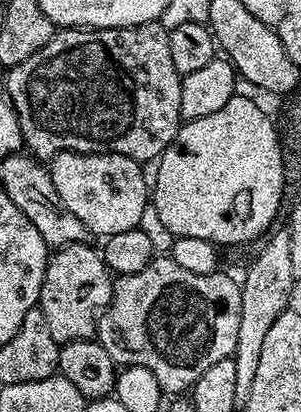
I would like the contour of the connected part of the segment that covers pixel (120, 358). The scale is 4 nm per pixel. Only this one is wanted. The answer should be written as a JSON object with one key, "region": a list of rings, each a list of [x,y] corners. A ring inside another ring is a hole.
{"region":[[[172,256],[154,257],[151,264],[147,264],[147,268],[143,268],[143,272],[135,272],[134,274],[122,274],[113,283],[113,295],[111,296],[111,304],[103,311],[97,324],[96,341],[100,342],[103,348],[107,348],[107,356],[111,356],[111,360],[116,362],[118,367],[142,366],[147,368],[147,372],[151,372],[151,376],[155,376],[155,380],[161,385],[162,391],[169,396],[177,396],[182,392],[188,391],[199,380],[199,376],[203,376],[203,372],[207,372],[207,368],[211,368],[211,364],[219,364],[219,360],[224,358],[232,358],[235,352],[235,344],[239,340],[239,316],[241,315],[241,284],[235,277],[228,278],[222,272],[214,272],[212,274],[200,274],[199,272],[187,272],[187,268],[179,268],[179,264],[175,264]]]}

